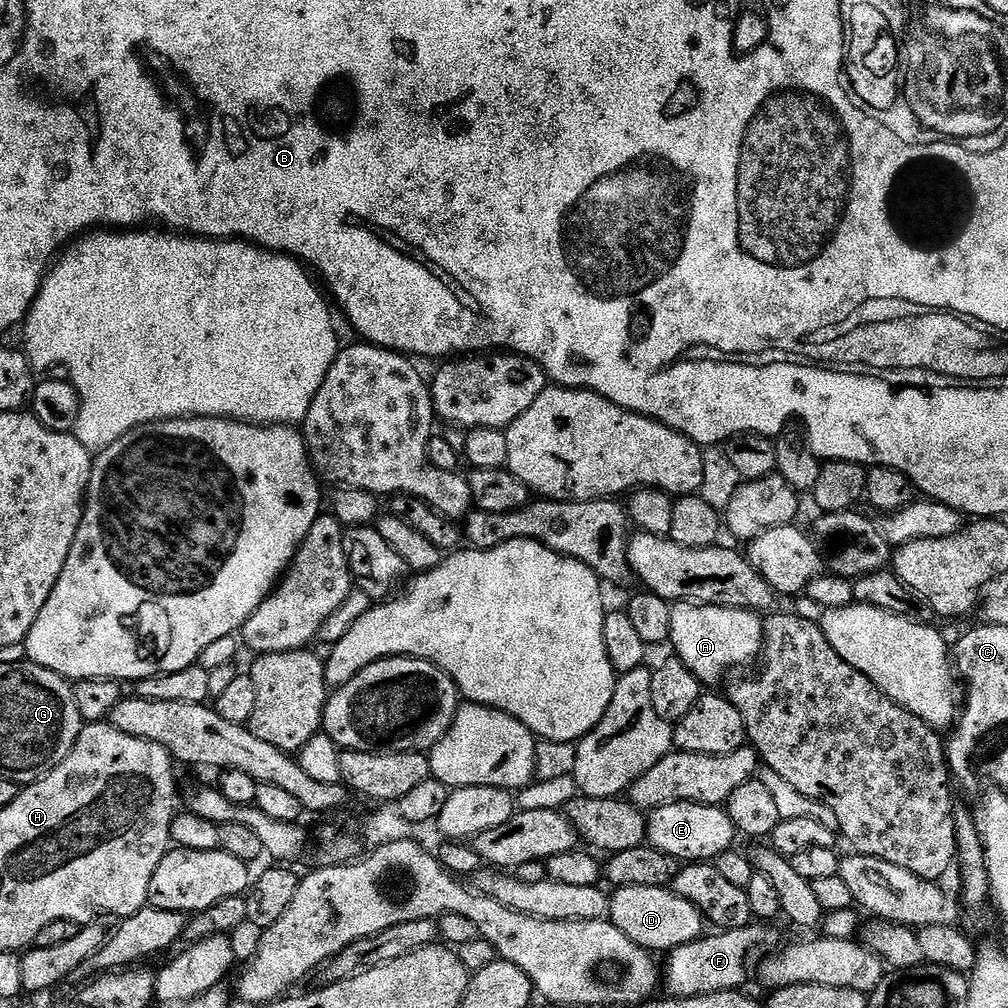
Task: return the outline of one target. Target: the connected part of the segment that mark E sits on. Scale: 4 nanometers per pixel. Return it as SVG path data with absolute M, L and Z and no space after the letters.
M678 802L670 806L658 806L647 813L647 818L647 843L681 862L715 861L717 856L729 851L735 845L732 843L738 840L738 833L727 811L714 804Z

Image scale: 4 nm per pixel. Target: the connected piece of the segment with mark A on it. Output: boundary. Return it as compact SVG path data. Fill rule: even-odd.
M699 602L672 604L672 638L670 648L699 678L701 685L716 684L725 679L727 668L748 664L759 657L764 647L764 620L750 610L727 608Z

